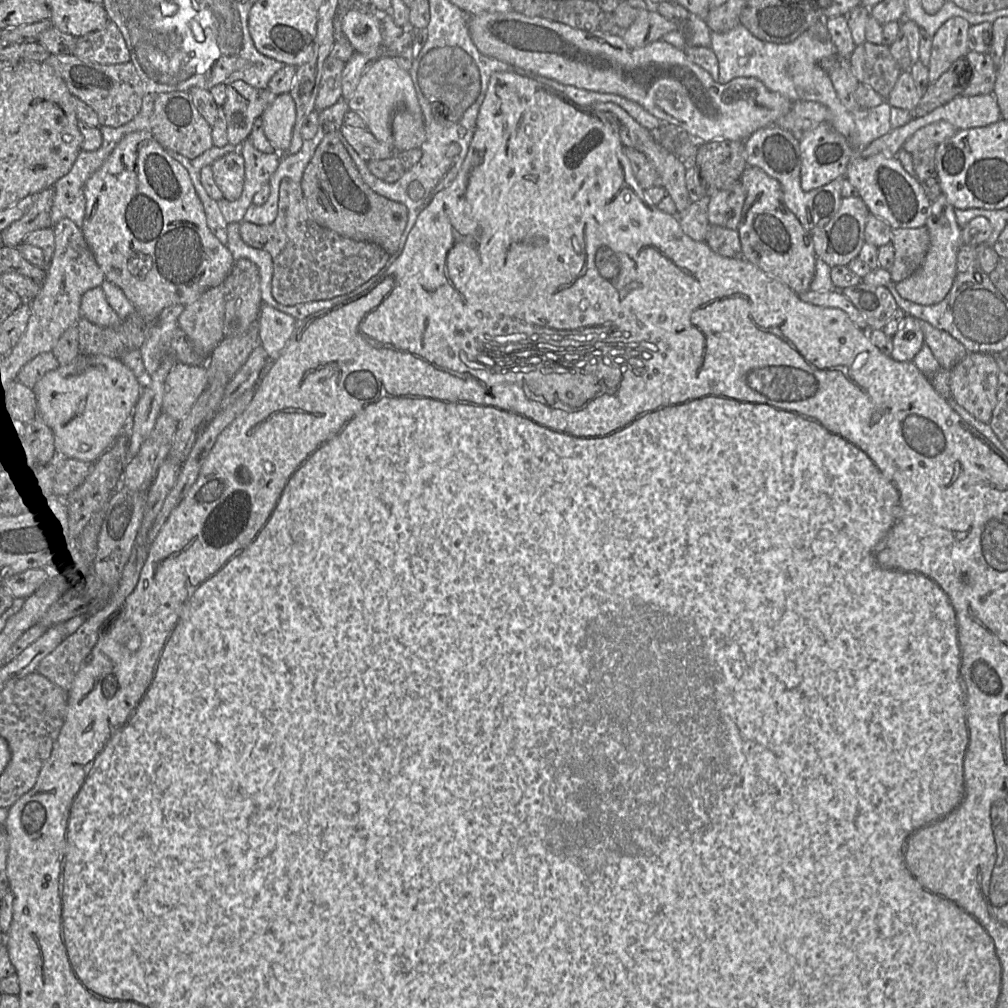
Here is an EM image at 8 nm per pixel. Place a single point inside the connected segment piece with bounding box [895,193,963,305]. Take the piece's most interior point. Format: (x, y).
(929, 285)

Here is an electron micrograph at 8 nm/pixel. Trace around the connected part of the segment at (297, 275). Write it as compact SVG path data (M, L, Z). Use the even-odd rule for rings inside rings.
M284 178L280 183L278 213L274 222L269 225L255 225L242 221L239 226L240 237L248 246L265 250L271 255L273 261L272 295L276 302L287 306L329 300L345 295L372 279L375 284L390 256L376 244L345 238L318 225L307 210L300 184L289 178Z

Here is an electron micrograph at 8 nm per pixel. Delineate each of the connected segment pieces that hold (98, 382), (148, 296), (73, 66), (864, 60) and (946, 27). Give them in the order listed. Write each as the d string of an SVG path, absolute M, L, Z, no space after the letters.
M80 353L74 360L48 372L34 386L38 415L51 428L60 458L72 458L94 464L129 426L143 383L121 359Z
M148 131L131 132L124 135L110 155L84 185L85 216L81 231L94 258L103 271L105 280L121 288L129 301L147 323L155 322L160 313L173 305L187 306L197 301L203 293L222 285L230 274L235 259L226 245L222 245L207 226L203 205L197 196L188 171L166 151Z
M50 54L45 63L64 81L71 96L93 109L100 126L120 127L140 111L143 86L133 63L102 65L82 60L73 54Z
M867 41L855 47L848 64L858 82L872 88L884 100L902 72L887 45Z
M961 17L948 19L932 36L931 56L928 64L929 81L935 82L968 48L968 30L971 25Z

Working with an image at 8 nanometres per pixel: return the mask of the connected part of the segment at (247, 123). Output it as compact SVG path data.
M243 81L226 86L226 100L222 108L226 116L229 144L239 147L249 140L254 123L261 119L266 108L260 92Z

